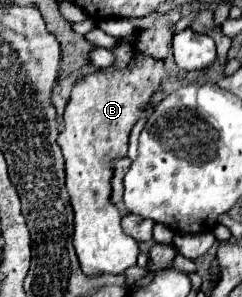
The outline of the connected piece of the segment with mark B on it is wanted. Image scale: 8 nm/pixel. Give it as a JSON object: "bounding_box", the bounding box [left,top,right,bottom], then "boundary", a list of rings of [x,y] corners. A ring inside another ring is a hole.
{"bounding_box":[58,18,172,276],"boundary":[[[164,18],[148,30],[138,30],[134,38],[120,40],[114,66],[80,78],[68,100],[58,144],[66,158],[66,190],[74,208],[74,248],[86,276],[124,274],[136,266],[138,242],[122,232],[120,212],[110,202],[110,162],[126,154],[132,126],[152,112],[150,96],[166,80],[162,62],[170,42],[172,30]]]}

